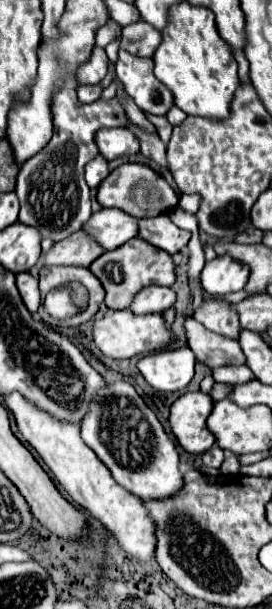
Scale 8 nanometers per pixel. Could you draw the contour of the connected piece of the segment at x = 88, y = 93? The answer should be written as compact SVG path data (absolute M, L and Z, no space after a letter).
M79 85L77 87L77 97L81 103L93 103L99 99L99 95L101 95L99 85Z

